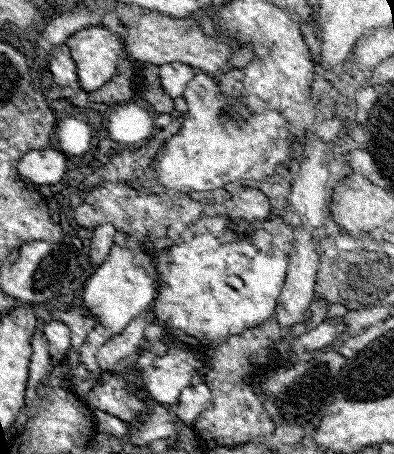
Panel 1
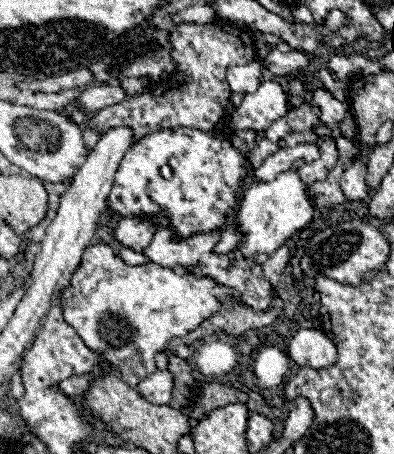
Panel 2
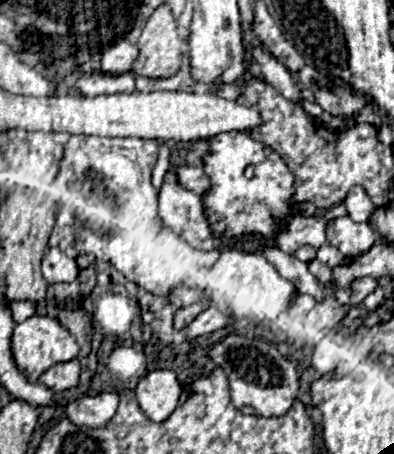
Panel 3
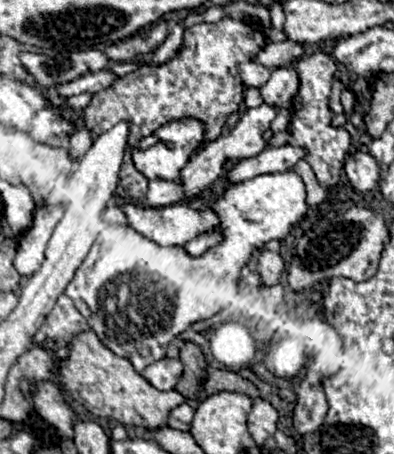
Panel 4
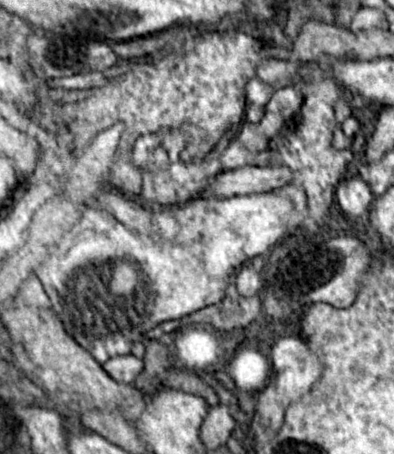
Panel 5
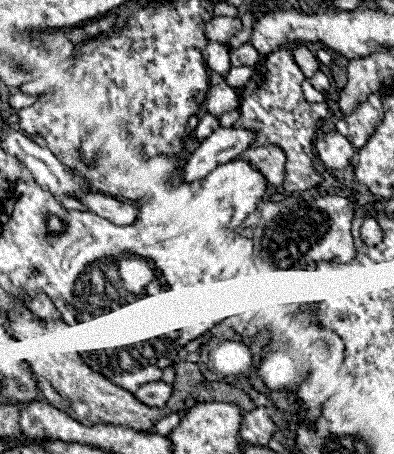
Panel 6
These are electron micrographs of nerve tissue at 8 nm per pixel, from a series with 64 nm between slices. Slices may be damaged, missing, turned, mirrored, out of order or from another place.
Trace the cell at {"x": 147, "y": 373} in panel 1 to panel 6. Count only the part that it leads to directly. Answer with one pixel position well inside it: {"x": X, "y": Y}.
{"x": 246, "y": 56}

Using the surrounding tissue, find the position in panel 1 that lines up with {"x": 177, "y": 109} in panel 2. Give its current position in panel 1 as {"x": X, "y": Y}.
{"x": 248, "y": 348}

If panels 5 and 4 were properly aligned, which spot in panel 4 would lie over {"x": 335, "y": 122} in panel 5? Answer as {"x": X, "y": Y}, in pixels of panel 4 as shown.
{"x": 333, "y": 97}

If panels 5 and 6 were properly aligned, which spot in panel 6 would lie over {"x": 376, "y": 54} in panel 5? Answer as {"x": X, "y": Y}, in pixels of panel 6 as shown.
{"x": 332, "y": 8}

